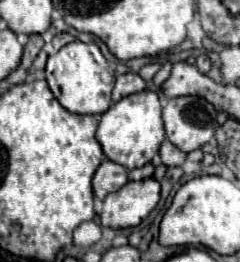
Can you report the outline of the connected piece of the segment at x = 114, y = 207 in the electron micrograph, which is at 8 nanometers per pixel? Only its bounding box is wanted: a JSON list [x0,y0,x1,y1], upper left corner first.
[100,177,160,229]

